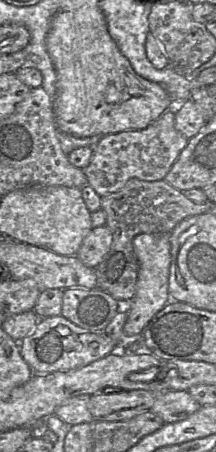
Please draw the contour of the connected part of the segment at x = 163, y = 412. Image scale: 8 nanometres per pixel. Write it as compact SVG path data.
M167 390L158 394L150 410L168 424L188 418L200 407L188 391Z

